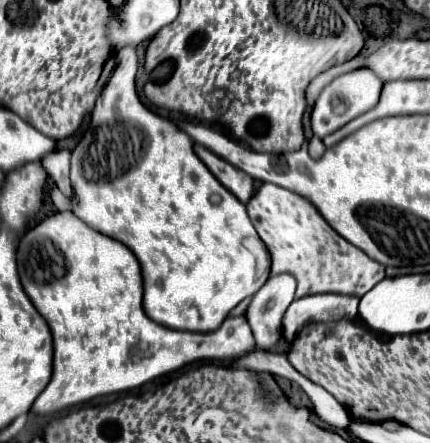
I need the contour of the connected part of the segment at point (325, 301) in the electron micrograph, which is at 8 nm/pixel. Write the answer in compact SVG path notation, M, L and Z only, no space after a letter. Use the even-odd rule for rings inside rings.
M315 294L303 296L289 304L282 325L286 329L286 339L292 342L311 322L335 322L335 320L355 320L359 308L357 296L345 294Z

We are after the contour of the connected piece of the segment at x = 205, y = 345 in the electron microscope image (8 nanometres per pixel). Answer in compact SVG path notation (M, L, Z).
M57 212L47 220L39 222L35 228L25 232L17 252L17 266L21 284L39 310L39 314L47 320L53 332L53 376L47 388L39 394L33 404L33 412L39 416L57 414L71 406L79 406L97 396L123 392L137 388L153 378L175 372L185 364L195 360L237 360L251 352L255 352L255 336L245 316L227 318L223 326L215 332L199 334L199 332L177 332L171 328L163 328L153 322L141 306L143 282L141 268L121 242L95 232L85 222L81 222L71 212Z

